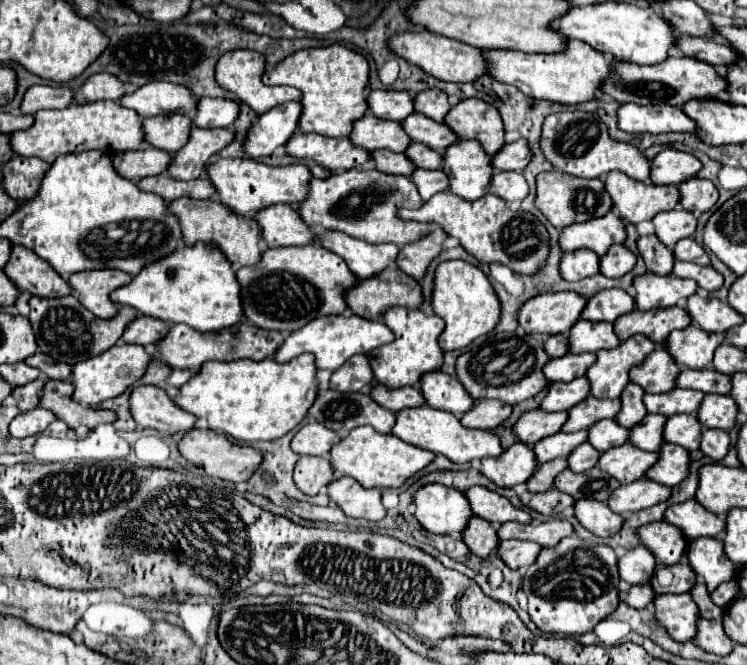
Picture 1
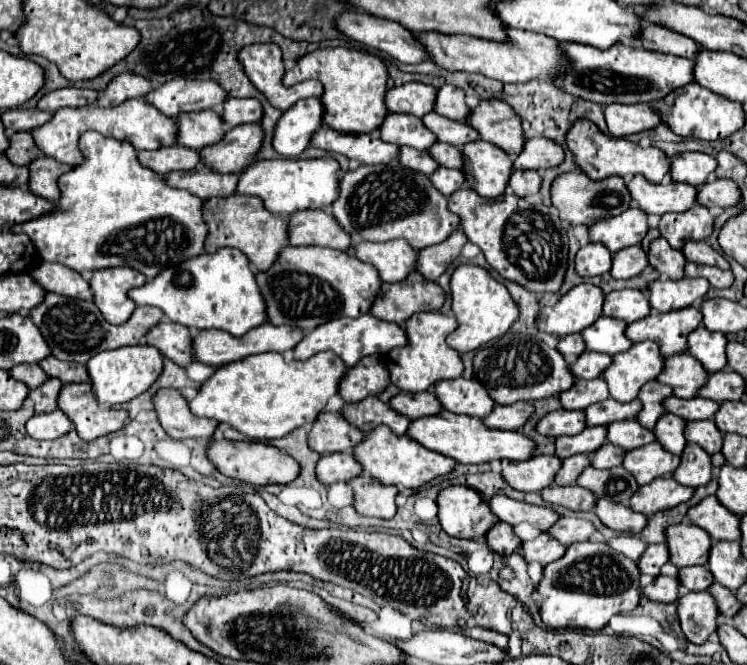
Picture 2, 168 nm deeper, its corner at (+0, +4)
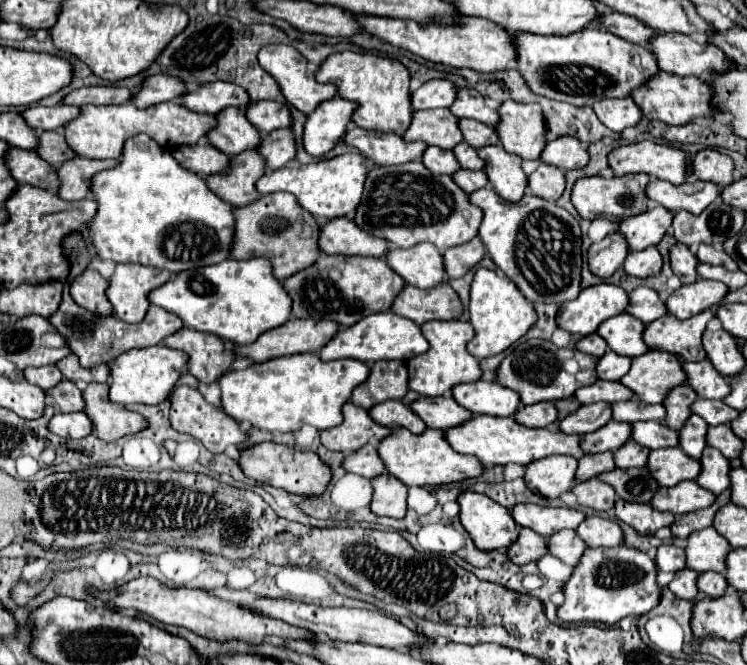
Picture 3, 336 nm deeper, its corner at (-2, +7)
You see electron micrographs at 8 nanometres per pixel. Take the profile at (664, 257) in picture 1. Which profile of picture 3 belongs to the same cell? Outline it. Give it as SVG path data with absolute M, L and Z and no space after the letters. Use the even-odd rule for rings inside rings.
M673 244L669 248L669 260L671 260L671 270L675 276L679 276L679 280L683 284L691 284L697 280L697 272L695 272L695 266L697 266L697 258L695 254L683 246L683 244Z

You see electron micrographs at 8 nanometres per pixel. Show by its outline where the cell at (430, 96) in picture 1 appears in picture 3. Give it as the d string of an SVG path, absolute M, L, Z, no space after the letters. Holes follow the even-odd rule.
M457 88L457 98L449 110L457 118L473 118L489 126L497 124L497 110L487 108L483 96L473 88Z

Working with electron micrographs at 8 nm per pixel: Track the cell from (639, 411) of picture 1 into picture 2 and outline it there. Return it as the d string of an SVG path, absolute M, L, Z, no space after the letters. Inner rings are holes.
M649 381L649 385L643 385L643 389L639 393L643 411L637 415L637 421L643 427L653 429L653 425L659 421L659 417L663 417L667 413L667 409L663 407L663 401L667 397L673 397L673 387L663 385L659 381Z

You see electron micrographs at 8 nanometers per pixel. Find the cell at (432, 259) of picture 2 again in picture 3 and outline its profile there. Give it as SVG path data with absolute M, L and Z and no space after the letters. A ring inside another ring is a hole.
M475 236L473 240L447 248L443 252L443 266L449 278L461 278L469 268L473 268L485 254L483 242Z

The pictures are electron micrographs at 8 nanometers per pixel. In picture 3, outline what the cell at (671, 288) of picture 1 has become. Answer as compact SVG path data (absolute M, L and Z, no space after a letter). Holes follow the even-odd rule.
M699 278L697 282L683 284L679 290L675 290L667 298L665 306L673 316L685 320L693 314L699 314L699 312L711 308L713 304L719 304L721 298L727 294L727 290L729 288L723 282Z

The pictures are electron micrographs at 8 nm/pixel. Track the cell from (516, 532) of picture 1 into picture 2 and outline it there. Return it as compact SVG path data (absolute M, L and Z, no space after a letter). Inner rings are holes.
M559 519L551 529L549 535L557 537L557 541L561 541L563 545L571 545L577 541L589 541L589 537L595 533L597 529L593 527L591 521L587 519Z

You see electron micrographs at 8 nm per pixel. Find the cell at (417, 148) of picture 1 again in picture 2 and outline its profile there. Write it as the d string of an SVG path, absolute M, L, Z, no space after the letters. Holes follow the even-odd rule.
M435 143L429 151L439 161L439 165L451 167L451 169L463 169L461 149L453 147L453 145L447 145L447 143Z

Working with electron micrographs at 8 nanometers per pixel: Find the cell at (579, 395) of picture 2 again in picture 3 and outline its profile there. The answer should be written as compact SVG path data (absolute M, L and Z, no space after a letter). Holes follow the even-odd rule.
M597 380L595 384L587 388L575 390L575 398L581 404L593 404L593 402L619 402L619 400L629 400L633 398L633 392L623 386L621 382L607 382L607 380Z

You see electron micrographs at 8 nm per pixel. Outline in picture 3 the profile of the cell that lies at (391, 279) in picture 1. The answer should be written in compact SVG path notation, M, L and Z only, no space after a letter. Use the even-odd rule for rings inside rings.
M441 282L441 286L435 286L433 290L419 290L405 284L403 290L395 296L391 312L421 326L431 318L459 318L463 306L459 296L447 282Z

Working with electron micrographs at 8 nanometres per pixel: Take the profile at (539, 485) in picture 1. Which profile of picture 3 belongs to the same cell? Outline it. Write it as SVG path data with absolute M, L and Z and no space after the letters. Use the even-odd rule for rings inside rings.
M601 452L601 454L585 454L581 460L579 460L579 466L577 466L577 472L575 472L575 480L589 480L601 472L607 472L607 470L613 470L615 464L613 464L613 452Z

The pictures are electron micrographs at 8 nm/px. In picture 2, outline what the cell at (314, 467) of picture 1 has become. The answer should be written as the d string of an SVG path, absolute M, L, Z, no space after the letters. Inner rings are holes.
M353 451L325 455L317 463L317 479L321 483L337 483L337 481L351 481L363 473L361 463L353 457Z

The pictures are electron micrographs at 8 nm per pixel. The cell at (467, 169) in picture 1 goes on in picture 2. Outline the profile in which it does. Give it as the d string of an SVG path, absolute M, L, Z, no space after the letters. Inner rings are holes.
M477 139L463 147L467 173L475 177L475 191L481 197L497 199L505 193L513 163L509 155L493 143Z

